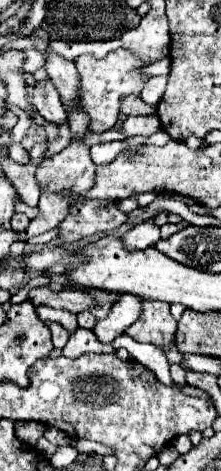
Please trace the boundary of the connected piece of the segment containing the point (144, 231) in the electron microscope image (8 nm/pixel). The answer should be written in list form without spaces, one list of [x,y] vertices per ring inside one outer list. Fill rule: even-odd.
[[[146,219],[144,223],[134,225],[124,237],[124,247],[126,249],[146,249],[154,245],[160,239],[160,227],[154,223],[154,219]]]

